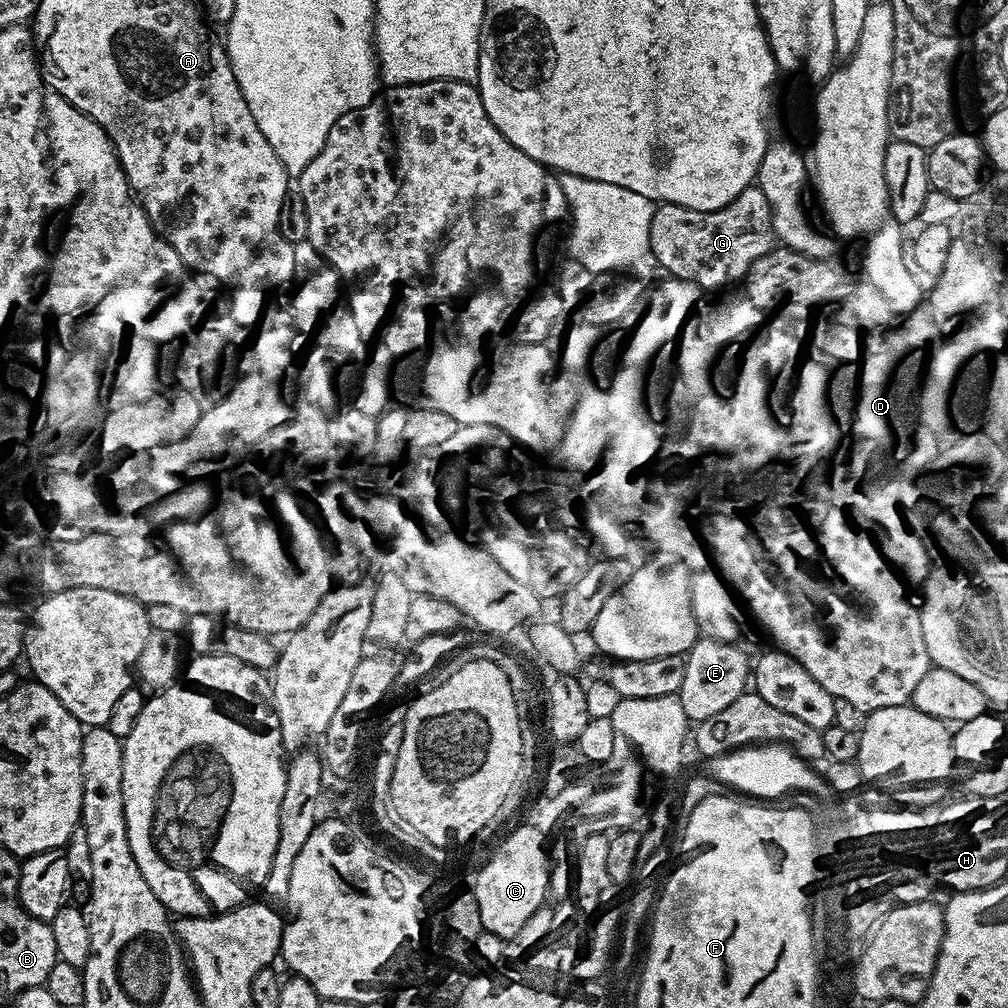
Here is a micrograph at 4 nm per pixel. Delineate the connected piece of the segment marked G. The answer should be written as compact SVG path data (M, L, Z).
M758 186L742 190L725 208L713 212L661 203L652 213L650 246L655 263L660 263L669 277L692 280L705 290L743 281L750 266L776 243L772 207Z

